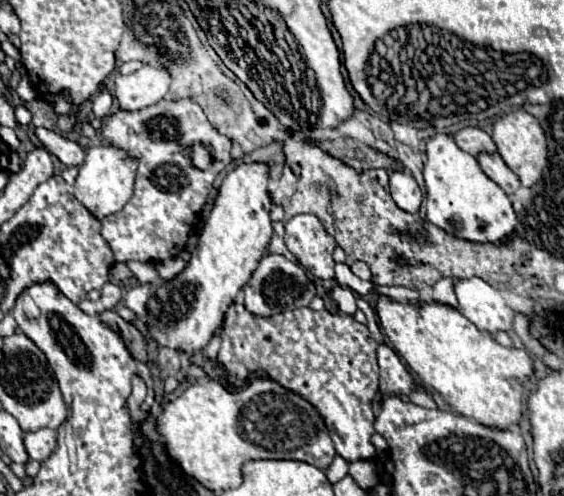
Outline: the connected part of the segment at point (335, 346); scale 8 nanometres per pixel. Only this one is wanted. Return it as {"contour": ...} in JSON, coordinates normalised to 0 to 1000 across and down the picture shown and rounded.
{"contour":[[[413,611],[399,635],[385,736],[399,748],[406,776],[417,784],[431,780],[445,752],[466,748],[473,760],[480,760],[505,784],[534,796],[562,825],[562,833],[580,857],[580,869],[590,885],[598,913],[612,929],[622,933],[633,925],[665,921],[665,901],[658,897],[658,877],[665,873],[661,865],[665,837],[658,829],[658,808],[665,804],[672,784],[668,692],[658,683],[651,655],[629,647],[622,635],[583,631],[580,623],[555,627],[548,619],[530,619],[520,627],[488,631],[480,639],[459,639],[441,631],[431,611]]]}

